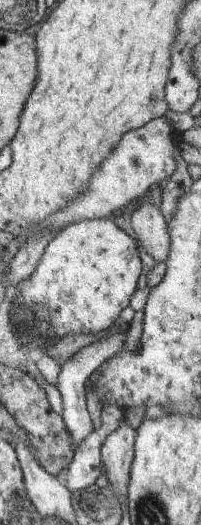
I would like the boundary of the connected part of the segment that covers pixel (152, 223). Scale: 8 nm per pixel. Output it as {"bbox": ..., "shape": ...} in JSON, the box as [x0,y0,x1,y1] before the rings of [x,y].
{"bbox":[132,198,170,262],"shape":[[[147,198],[142,199],[132,212],[132,227],[156,262],[165,262],[170,251],[170,234],[160,208]]]}

